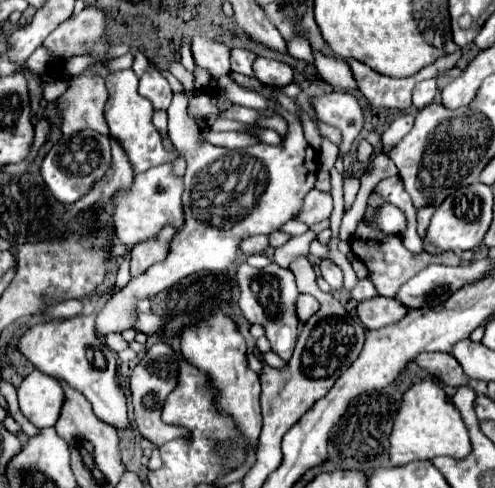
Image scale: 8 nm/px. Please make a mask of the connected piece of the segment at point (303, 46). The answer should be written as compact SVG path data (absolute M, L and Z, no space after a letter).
M294 38L294 40L288 40L288 52L294 56L294 58L300 58L308 64L314 64L314 56L312 56L312 48L310 48L310 42L308 38Z

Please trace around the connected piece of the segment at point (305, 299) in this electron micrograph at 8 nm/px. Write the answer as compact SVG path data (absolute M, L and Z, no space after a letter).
M300 294L296 300L296 314L302 322L306 322L306 318L310 318L318 308L320 308L320 304L310 294Z

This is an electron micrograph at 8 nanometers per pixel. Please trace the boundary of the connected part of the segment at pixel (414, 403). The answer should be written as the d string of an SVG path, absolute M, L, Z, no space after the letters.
M434 380L414 384L404 394L402 406L394 420L394 430L390 434L390 464L404 466L412 460L432 460L436 456L464 458L470 452L472 442L468 428L454 402L446 396L444 388Z

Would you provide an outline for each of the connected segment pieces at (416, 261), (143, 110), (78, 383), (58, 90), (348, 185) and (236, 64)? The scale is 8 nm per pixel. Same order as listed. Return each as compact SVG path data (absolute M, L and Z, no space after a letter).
M372 192L370 198L368 198L368 206L366 206L366 212L362 216L362 220L358 222L358 228L354 232L354 236L350 238L350 246L352 246L352 252L358 254L358 258L366 264L368 268L368 278L370 282L376 286L376 290L384 296L394 296L398 292L398 288L412 276L416 276L424 266L428 264L460 264L460 258L454 256L454 254L442 254L442 256L432 256L428 252L420 252L420 254L410 254L410 250L406 250L404 242L402 242L402 236L400 234L384 234L376 222L374 222L374 216L376 212L380 210L380 206L384 204L386 200Z
M130 68L130 70L110 72L106 82L108 82L108 94L110 94L108 106L106 106L106 122L110 126L110 136L118 138L118 142L124 146L136 174L156 164L172 162L176 158L176 152L170 152L162 146L162 138L152 124L152 114L154 114L152 102L138 94L138 76L134 74L134 70Z
M74 316L66 320L44 320L28 328L18 340L16 348L26 356L36 370L68 380L70 386L76 386L94 408L94 414L108 422L110 426L128 426L126 398L124 392L116 386L116 354L106 346L102 334L96 334L94 316Z
M67 77L66 79L68 80L58 80L57 83L49 83L45 85L43 96L48 102L56 100L62 92L65 92L70 83L70 78Z
M354 176L346 177L343 180L344 191L344 212L347 212L356 199L356 195L360 188L360 180Z
M244 48L232 50L232 70L238 72L238 74L254 76L254 70L252 70L254 60L256 60L256 54L250 52L250 50L244 50Z

